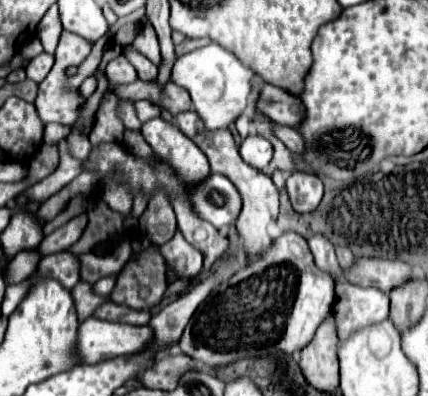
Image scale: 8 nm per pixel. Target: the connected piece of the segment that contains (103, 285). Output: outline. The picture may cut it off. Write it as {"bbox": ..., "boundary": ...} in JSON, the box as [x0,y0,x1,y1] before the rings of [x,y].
{"bbox":[92,275,116,297],"boundary":[[[110,275],[110,277],[102,277],[100,281],[94,283],[92,291],[94,291],[96,295],[100,295],[100,297],[106,297],[106,295],[114,289],[114,283],[116,283],[116,277],[114,277],[114,275]]]}

